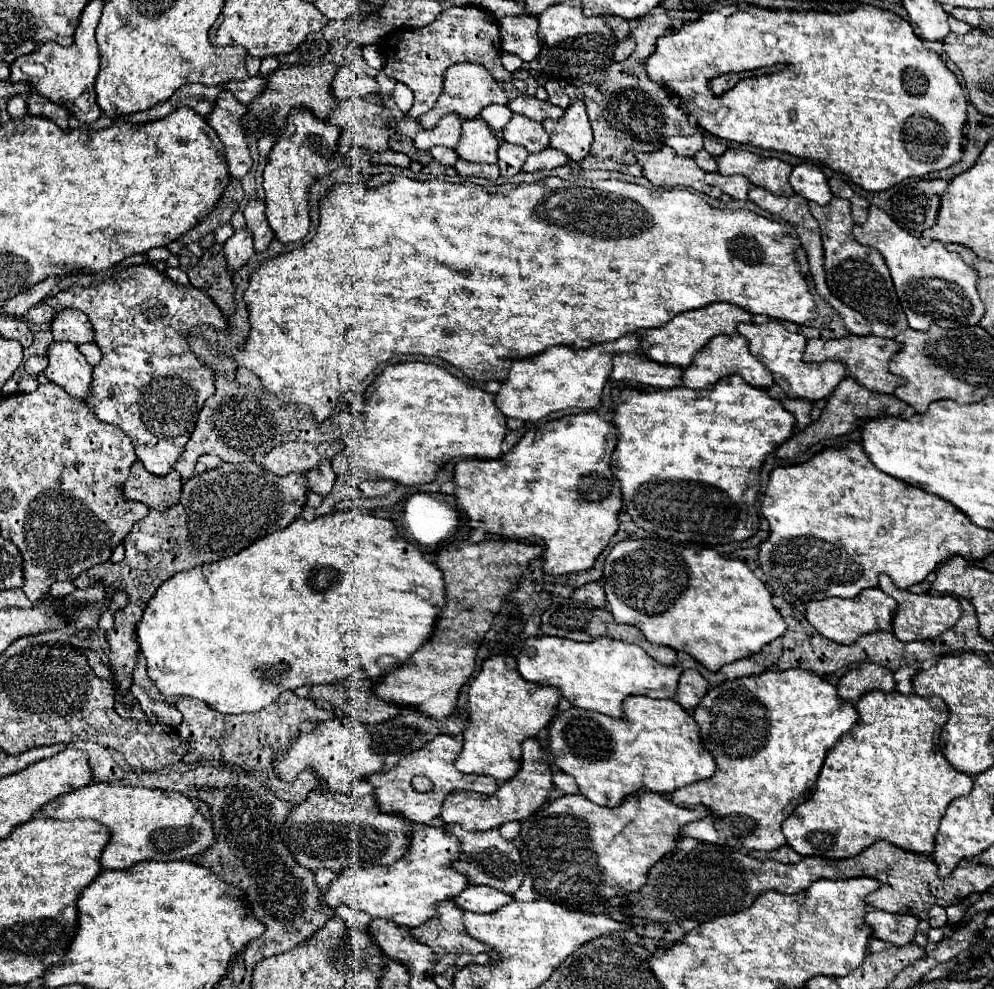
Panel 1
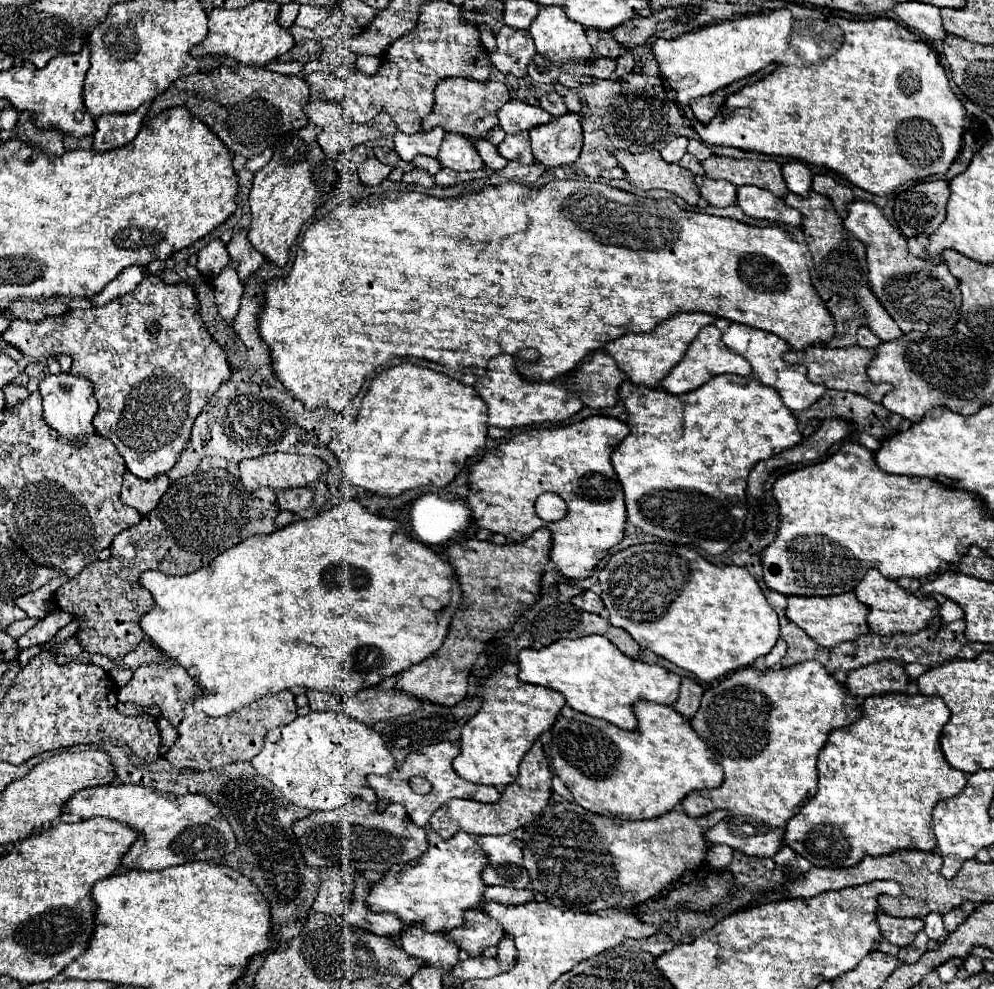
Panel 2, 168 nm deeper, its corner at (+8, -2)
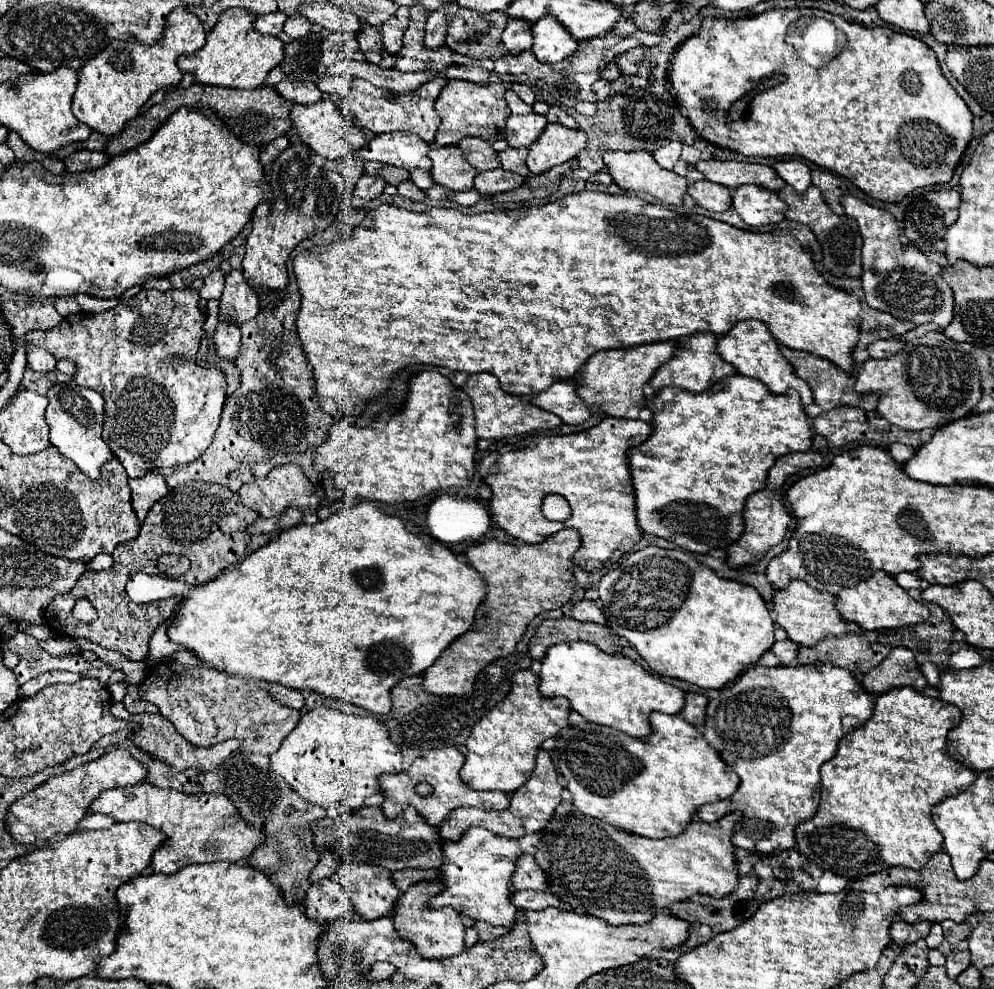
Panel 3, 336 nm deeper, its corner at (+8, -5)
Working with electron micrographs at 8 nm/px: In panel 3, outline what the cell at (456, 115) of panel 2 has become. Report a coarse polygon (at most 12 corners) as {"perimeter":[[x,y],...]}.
{"perimeter":[[448,81],[436,145],[504,139],[502,83]]}

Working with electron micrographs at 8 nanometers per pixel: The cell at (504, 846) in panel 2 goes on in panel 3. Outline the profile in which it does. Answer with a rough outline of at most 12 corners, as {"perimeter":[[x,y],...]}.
{"perimeter":[[522,855],[514,889],[546,891],[546,873],[532,855]]}

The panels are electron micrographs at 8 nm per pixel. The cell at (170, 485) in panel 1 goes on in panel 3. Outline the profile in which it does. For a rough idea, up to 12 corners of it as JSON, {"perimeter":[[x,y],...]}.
{"perimeter":[[158,469],[128,479],[132,507],[144,521],[150,507],[168,493]]}

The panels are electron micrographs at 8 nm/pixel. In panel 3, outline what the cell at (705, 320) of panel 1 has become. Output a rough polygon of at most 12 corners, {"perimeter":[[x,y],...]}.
{"perimeter":[[668,341],[598,351],[576,375],[592,413],[638,419]]}

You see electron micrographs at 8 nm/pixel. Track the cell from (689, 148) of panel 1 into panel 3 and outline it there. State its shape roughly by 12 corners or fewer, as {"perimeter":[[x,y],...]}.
{"perimeter":[[672,141],[652,151],[660,167],[672,169],[682,143]]}

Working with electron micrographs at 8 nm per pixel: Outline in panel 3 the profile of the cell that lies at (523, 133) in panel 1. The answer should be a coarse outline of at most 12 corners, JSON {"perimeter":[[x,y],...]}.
{"perimeter":[[508,147],[500,153],[504,171],[528,177],[526,147]]}

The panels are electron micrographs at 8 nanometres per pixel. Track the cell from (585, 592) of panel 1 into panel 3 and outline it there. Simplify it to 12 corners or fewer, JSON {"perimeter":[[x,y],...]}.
{"perimeter":[[578,601],[572,617],[582,623],[606,623],[594,601]]}

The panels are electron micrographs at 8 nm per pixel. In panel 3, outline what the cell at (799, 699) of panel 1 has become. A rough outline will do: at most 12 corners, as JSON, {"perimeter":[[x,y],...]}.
{"perimeter":[[756,665],[710,699],[706,741],[740,775],[714,823],[796,845],[820,767],[868,721],[854,673]]}

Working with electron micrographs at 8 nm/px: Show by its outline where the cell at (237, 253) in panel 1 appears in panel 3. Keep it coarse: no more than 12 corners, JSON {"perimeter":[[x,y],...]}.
{"perimeter":[[220,321],[214,335],[214,351],[236,361],[240,329]]}

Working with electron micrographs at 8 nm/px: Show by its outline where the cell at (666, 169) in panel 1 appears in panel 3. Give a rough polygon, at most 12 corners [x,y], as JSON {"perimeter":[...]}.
{"perimeter":[[606,151],[620,189],[682,205],[688,181],[648,151]]}

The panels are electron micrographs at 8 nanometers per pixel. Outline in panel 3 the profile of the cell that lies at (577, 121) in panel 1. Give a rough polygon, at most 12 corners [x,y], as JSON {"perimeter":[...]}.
{"perimeter":[[548,123],[528,147],[534,175],[578,157],[586,147],[582,129]]}

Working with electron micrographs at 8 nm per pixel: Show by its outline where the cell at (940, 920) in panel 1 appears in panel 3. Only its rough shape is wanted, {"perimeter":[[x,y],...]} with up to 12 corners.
{"perimeter":[[938,923],[932,925],[926,945],[936,949],[944,937]]}

